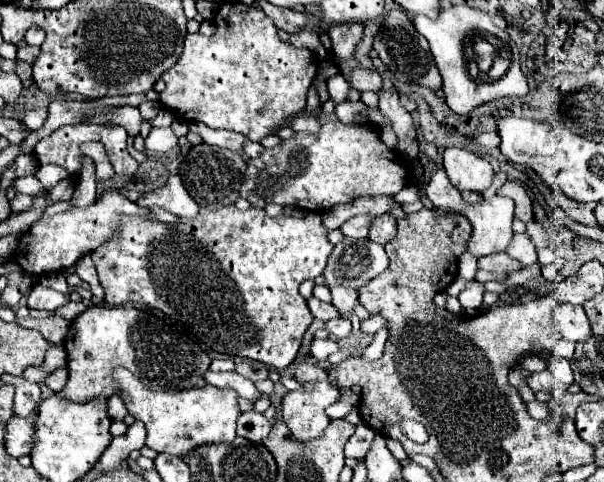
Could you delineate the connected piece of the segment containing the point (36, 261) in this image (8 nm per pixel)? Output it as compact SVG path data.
M108 191L102 195L102 199L96 199L96 203L88 207L68 207L66 211L56 213L52 217L38 219L18 241L18 251L28 253L24 255L24 271L38 277L46 273L64 271L76 265L80 257L86 257L92 251L96 251L110 237L110 233L116 231L120 215L150 217L148 209L138 207L136 203L128 201L124 195L116 191Z

